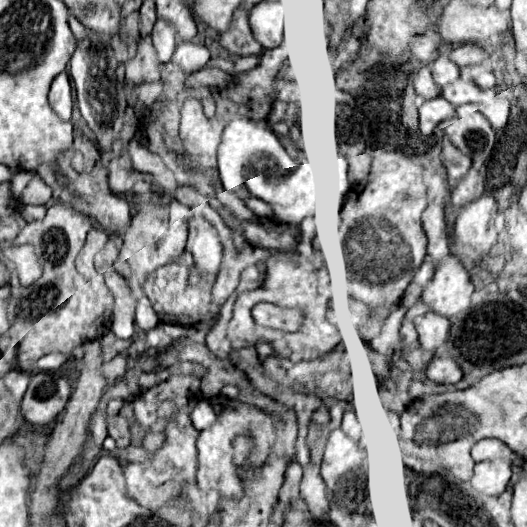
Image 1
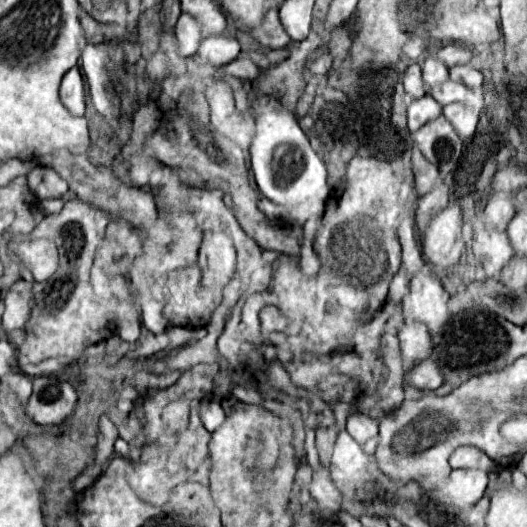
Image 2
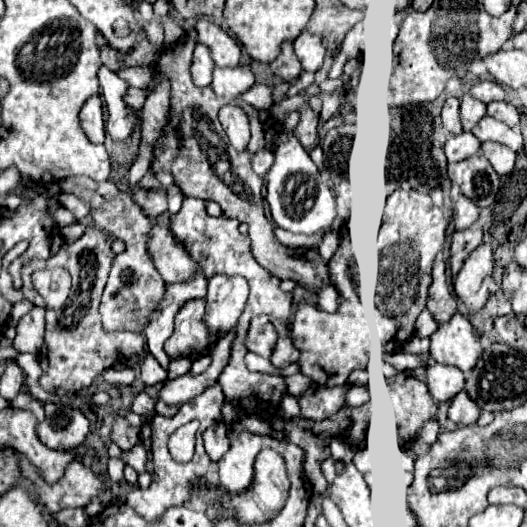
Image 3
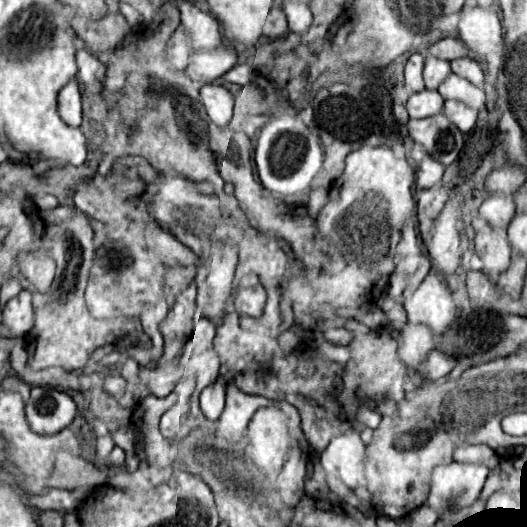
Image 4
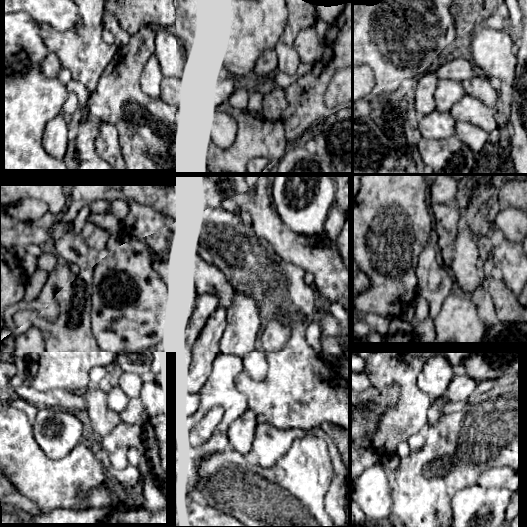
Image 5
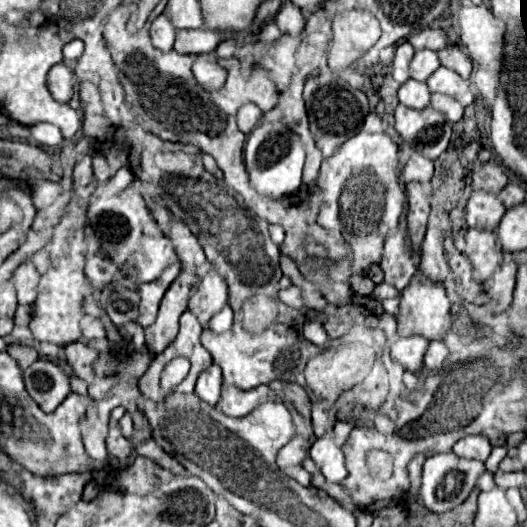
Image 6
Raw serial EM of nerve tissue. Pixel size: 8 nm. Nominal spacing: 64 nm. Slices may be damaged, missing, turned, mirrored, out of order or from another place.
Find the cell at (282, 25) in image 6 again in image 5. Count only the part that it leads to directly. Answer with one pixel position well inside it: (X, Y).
(289, 60)

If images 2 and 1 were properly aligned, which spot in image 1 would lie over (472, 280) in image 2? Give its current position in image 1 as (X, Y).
(500, 273)

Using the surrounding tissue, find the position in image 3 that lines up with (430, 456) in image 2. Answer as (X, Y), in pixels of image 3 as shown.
(467, 490)

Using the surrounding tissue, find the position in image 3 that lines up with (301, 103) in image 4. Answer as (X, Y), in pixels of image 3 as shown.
(311, 143)

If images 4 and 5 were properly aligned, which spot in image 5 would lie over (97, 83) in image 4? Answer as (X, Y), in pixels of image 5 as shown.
(83, 113)

